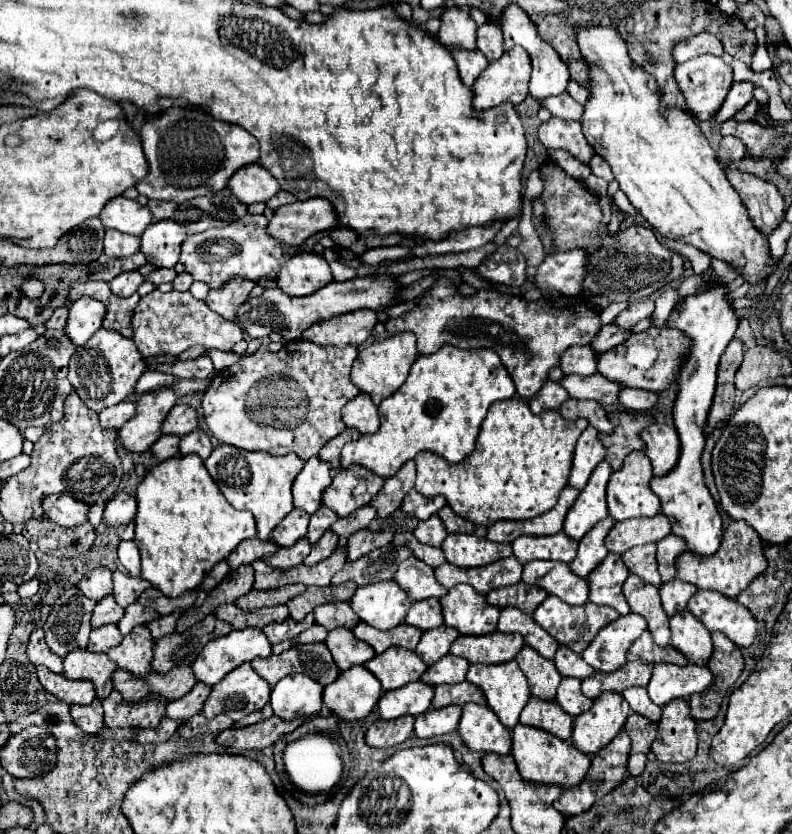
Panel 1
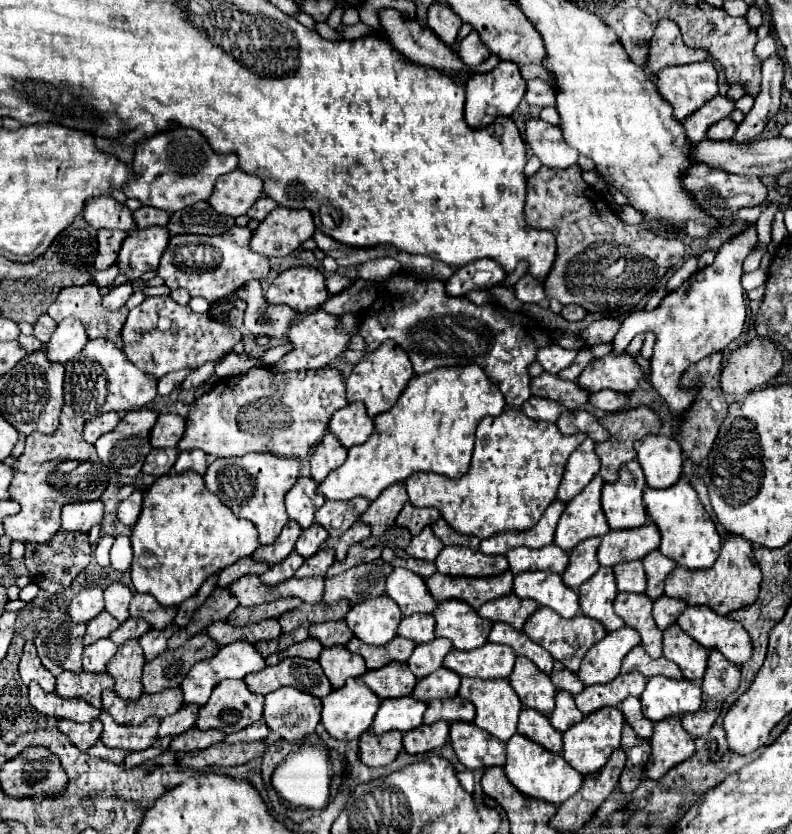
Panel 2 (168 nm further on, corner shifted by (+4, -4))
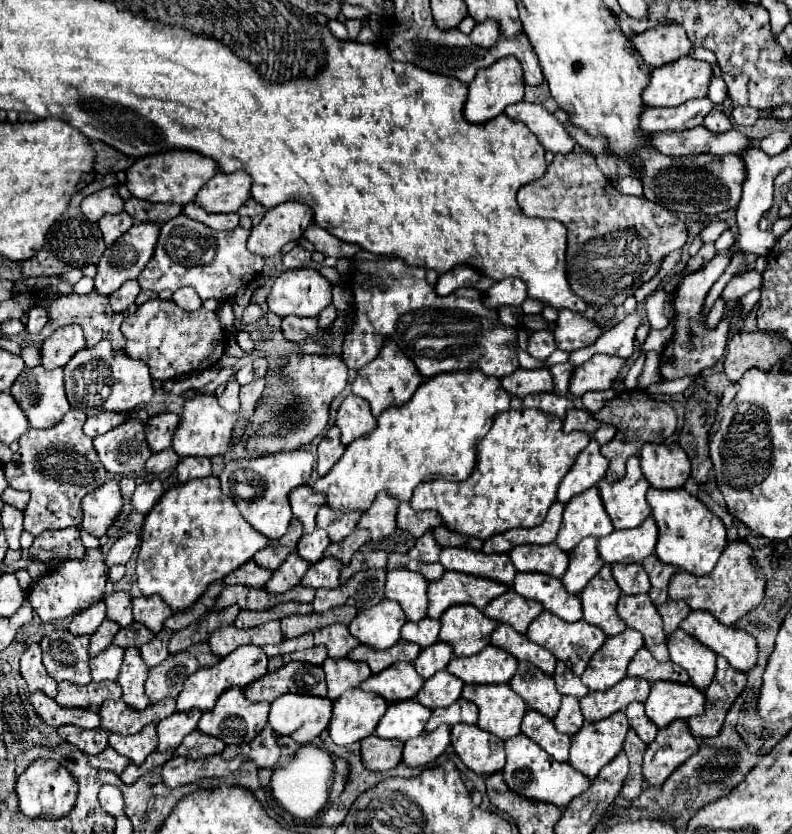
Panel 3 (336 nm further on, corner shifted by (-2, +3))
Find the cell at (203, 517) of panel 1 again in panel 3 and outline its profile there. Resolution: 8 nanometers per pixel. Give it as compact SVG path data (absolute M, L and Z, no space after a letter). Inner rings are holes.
M210 475L186 485L178 483L160 497L144 519L136 561L138 587L142 595L160 595L168 607L184 611L212 581L224 579L266 545L268 539L250 527L234 501L222 495L218 477Z

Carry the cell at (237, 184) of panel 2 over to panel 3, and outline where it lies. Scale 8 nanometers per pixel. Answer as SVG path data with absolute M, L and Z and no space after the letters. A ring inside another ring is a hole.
M216 173L196 195L196 203L208 213L234 213L250 199L246 173Z

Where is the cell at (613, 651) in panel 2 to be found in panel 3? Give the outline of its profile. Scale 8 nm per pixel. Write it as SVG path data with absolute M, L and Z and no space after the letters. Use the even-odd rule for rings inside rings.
M624 629L618 637L608 637L606 643L594 653L582 683L592 691L606 691L626 677L626 667L636 651L644 647L642 633L636 629Z

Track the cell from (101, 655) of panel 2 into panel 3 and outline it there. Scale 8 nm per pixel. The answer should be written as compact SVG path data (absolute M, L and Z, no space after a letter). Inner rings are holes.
M110 645L110 649L104 649L98 653L98 657L90 659L90 669L92 669L92 679L94 681L116 681L122 665L122 655L124 649L118 645Z

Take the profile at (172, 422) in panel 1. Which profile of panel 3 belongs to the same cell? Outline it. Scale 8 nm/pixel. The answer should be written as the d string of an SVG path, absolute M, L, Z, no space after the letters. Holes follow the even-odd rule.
M160 413L148 419L146 423L146 439L154 453L168 449L172 445L172 437L176 433L180 417L176 413Z

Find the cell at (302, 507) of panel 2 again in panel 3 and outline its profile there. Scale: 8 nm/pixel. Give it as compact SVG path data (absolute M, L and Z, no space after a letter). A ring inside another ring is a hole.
M302 485L290 491L290 505L296 519L302 521L304 533L312 533L316 529L316 513L326 503L326 495L314 493L310 485Z

